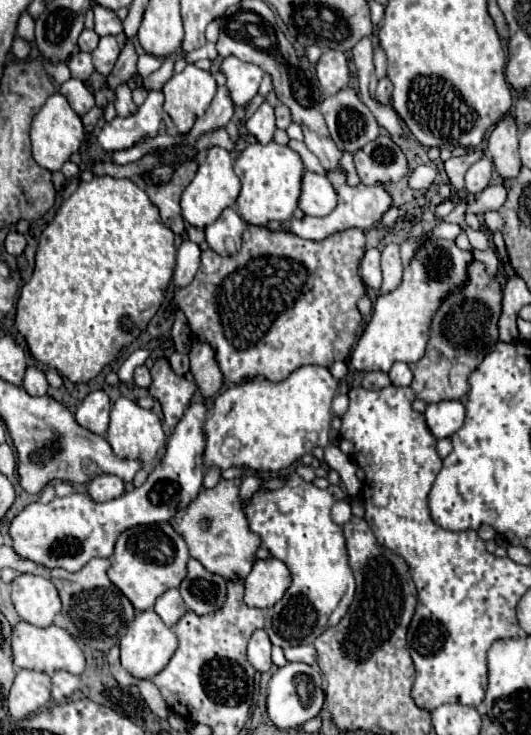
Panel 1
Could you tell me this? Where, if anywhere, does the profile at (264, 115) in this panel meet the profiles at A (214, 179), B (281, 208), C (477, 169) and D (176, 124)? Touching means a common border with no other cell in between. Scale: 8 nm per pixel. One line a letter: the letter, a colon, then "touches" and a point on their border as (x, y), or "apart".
A: apart
B: touches (264, 143)
C: apart
D: apart

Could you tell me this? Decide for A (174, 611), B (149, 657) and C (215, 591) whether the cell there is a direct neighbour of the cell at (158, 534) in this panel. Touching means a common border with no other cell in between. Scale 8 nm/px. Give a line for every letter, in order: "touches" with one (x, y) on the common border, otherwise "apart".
A: touches (162, 594)
B: touches (144, 610)
C: touches (186, 573)

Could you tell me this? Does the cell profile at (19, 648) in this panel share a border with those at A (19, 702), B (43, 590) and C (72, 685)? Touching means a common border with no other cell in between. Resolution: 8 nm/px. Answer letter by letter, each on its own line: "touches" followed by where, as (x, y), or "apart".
A: touches (35, 670)
B: touches (36, 625)
C: touches (65, 670)

